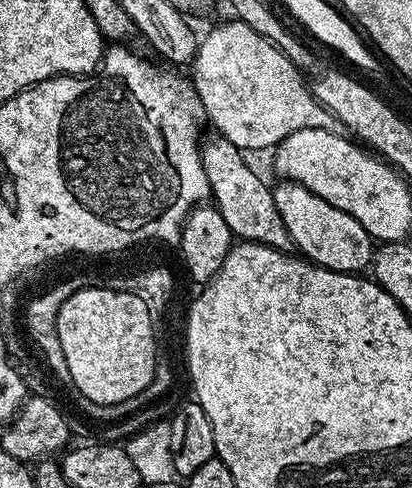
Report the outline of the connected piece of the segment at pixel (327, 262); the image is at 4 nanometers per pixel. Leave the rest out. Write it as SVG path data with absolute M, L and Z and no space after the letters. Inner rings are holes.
M280 181L277 184L272 187L274 205L278 205L282 225L286 233L290 233L293 248L303 258L331 271L349 273L363 272L363 267L365 270L371 264L374 240L362 225L358 225L358 221L354 221L354 217L350 217L350 213L334 209L330 201L322 201L318 193L312 193L300 183Z

